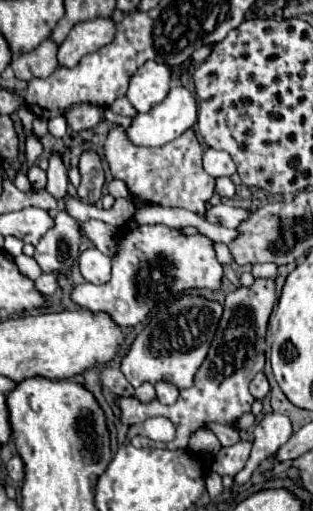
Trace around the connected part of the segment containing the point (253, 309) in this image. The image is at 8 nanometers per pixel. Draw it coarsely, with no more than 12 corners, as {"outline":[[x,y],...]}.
{"outline":[[273,279],[227,295],[209,355],[175,405],[117,397],[127,427],[169,417],[187,449],[207,423],[235,423],[265,365]]}

